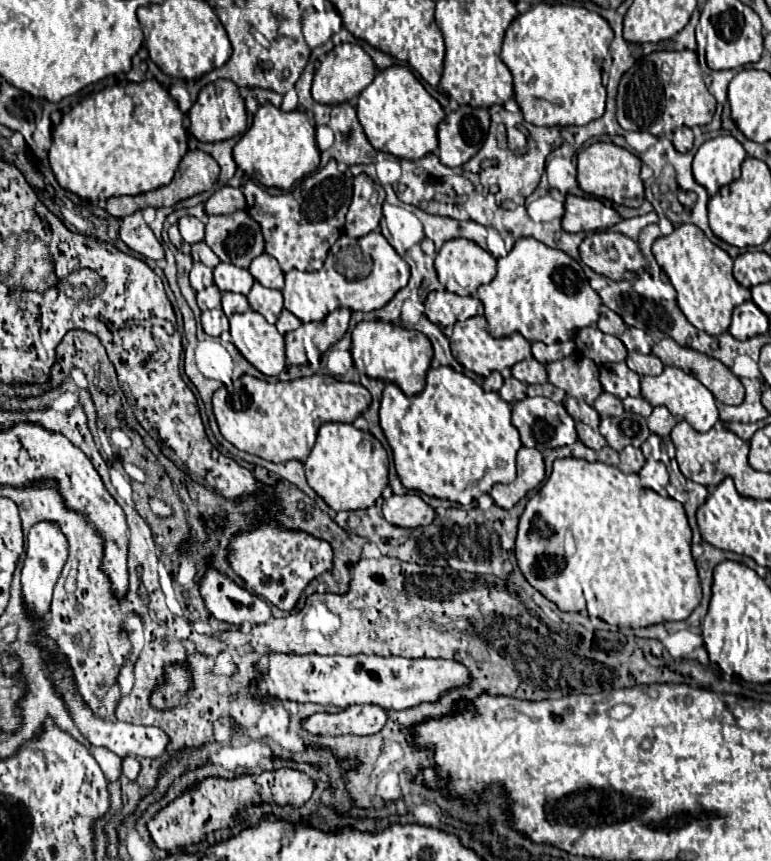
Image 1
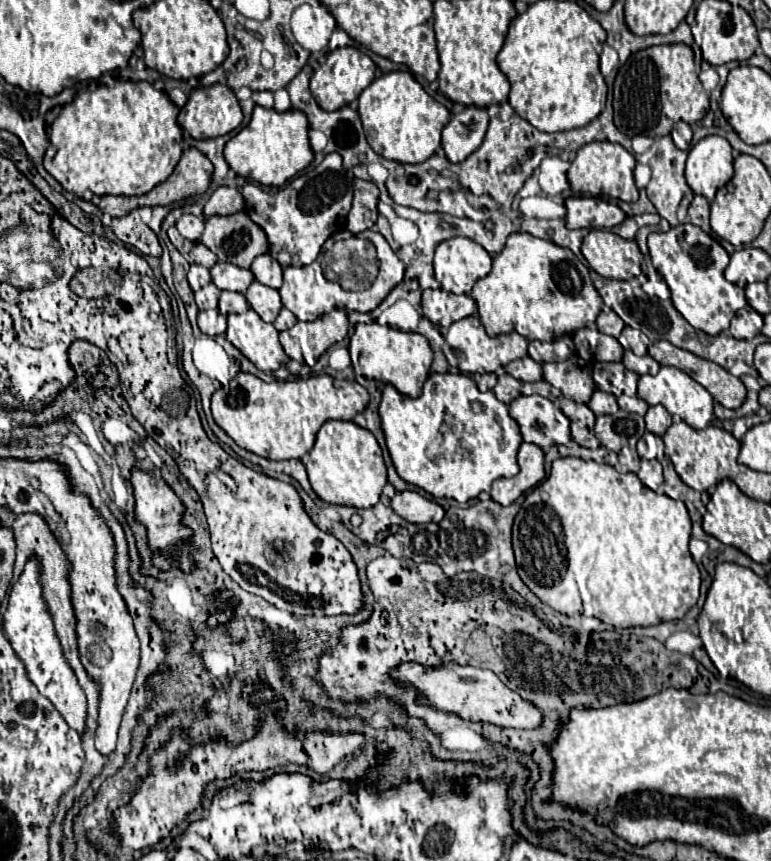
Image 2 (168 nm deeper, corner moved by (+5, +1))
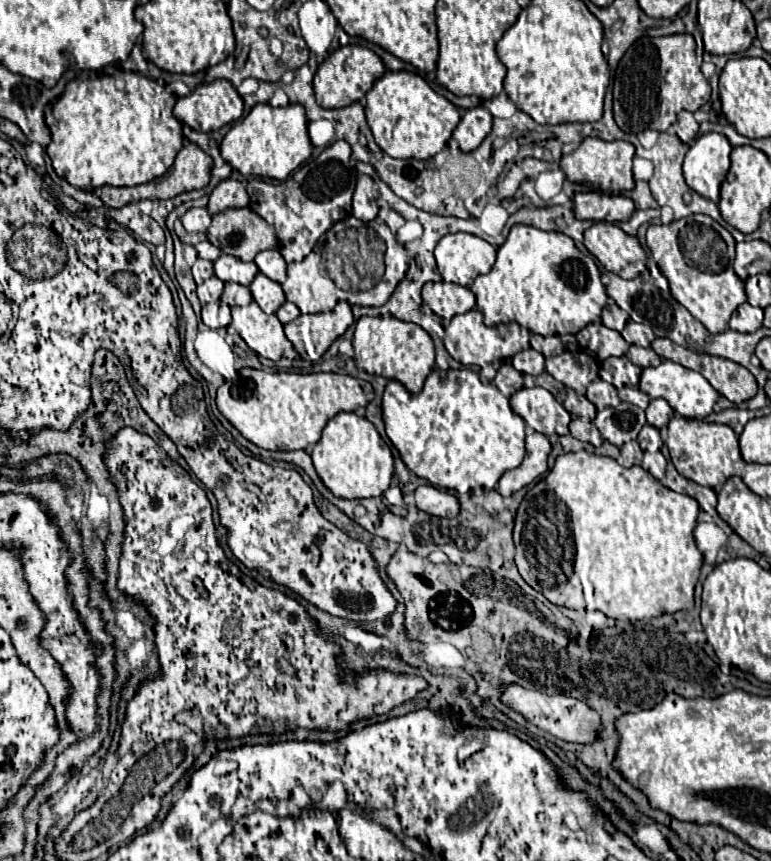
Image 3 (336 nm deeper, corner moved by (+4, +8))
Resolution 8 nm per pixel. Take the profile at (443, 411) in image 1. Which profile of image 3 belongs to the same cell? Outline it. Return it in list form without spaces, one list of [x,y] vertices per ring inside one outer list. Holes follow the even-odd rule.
[[[466,367],[457,371],[433,369],[421,393],[409,393],[399,381],[389,381],[383,395],[383,421],[385,433],[407,469],[439,489],[469,493],[475,487],[495,487],[499,477],[519,467],[525,457],[525,421],[513,413],[509,399],[493,383],[481,381],[476,372]]]

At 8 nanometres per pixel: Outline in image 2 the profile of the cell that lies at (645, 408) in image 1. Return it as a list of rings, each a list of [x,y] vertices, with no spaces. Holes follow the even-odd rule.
[[[620,396],[620,398],[618,398],[618,404],[620,404],[622,410],[636,412],[636,414],[640,414],[640,416],[644,416],[646,410],[648,410],[648,404],[646,404],[642,398],[638,398],[638,396]]]

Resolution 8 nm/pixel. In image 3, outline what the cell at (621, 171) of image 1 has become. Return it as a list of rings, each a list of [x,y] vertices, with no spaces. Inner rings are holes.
[[[585,137],[573,153],[561,159],[561,169],[571,183],[591,183],[597,191],[619,193],[635,187],[635,179],[631,173],[633,155],[635,147],[629,141],[603,141],[599,137]]]

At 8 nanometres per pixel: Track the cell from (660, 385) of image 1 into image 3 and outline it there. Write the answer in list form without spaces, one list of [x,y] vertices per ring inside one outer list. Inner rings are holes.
[[[663,359],[659,367],[647,367],[641,373],[639,388],[643,393],[647,393],[651,399],[665,399],[679,415],[687,419],[705,419],[707,415],[713,413],[713,405],[719,399],[719,393],[711,387],[711,383],[697,371],[691,371],[679,363]]]

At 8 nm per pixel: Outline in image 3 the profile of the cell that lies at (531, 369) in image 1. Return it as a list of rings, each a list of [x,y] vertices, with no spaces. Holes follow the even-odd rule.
[[[527,349],[527,351],[519,351],[513,359],[511,359],[513,367],[519,373],[527,373],[527,375],[539,375],[545,371],[545,357],[535,351],[535,349]]]

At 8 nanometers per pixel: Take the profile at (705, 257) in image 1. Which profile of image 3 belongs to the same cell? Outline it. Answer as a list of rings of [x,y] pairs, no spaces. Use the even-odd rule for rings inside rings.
[[[689,215],[669,225],[649,225],[647,247],[667,277],[671,295],[711,333],[727,329],[731,313],[747,301],[745,285],[733,271],[735,239],[707,215]]]

